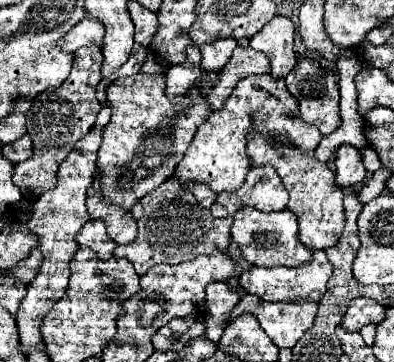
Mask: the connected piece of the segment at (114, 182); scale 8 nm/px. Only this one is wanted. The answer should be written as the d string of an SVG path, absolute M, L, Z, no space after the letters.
M202 71L198 87L186 95L170 99L164 93L166 75L136 73L126 79L116 79L106 89L106 99L112 117L104 127L104 141L98 151L98 175L102 177L102 191L108 201L122 205L126 211L168 179L174 167L182 161L186 147L194 139L196 129L210 117L212 109L202 95L202 87L218 81L220 71Z

